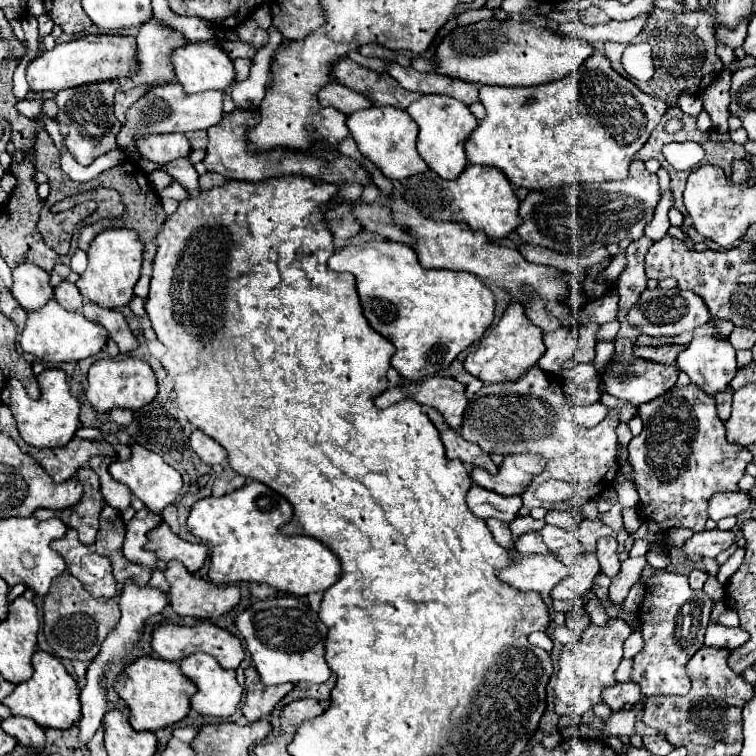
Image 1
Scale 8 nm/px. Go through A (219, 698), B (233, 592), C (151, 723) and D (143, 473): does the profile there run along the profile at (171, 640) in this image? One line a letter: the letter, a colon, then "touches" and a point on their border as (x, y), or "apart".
A: touches (209, 655)
B: touches (206, 620)
C: touches (165, 659)
D: apart

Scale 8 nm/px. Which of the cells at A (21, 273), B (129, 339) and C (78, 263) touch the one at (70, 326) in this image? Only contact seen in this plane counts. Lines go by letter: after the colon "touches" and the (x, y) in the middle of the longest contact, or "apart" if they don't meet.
A: touches (41, 306)
B: touches (95, 323)
C: apart

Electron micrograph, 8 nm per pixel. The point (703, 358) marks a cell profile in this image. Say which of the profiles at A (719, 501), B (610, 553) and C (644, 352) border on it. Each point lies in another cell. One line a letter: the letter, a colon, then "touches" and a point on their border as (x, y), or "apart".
A: apart
B: apart
C: touches (679, 352)

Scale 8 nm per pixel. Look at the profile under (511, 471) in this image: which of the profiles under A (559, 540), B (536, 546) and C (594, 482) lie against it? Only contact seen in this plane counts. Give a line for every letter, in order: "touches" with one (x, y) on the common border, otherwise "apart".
A: apart
B: apart
C: touches (535, 453)

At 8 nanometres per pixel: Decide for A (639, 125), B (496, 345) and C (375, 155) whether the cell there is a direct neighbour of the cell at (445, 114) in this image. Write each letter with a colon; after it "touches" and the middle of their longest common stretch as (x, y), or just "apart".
A: touches (466, 141)
B: apart
C: touches (417, 138)

